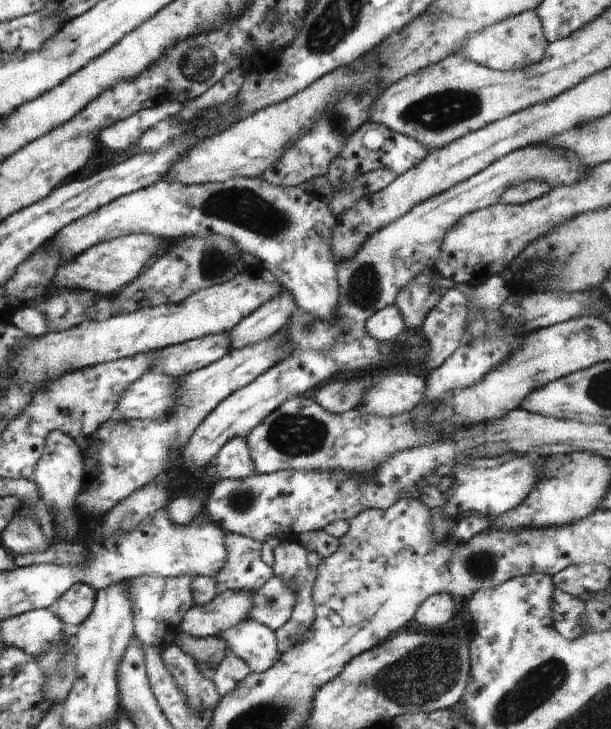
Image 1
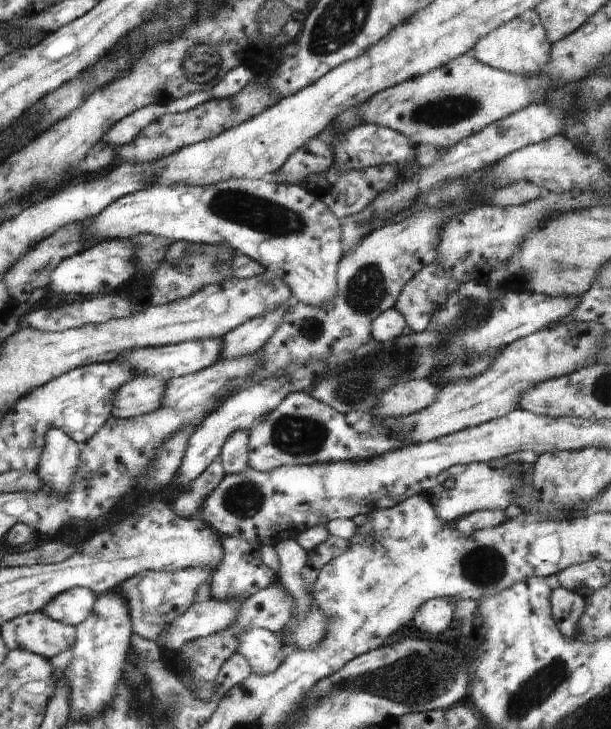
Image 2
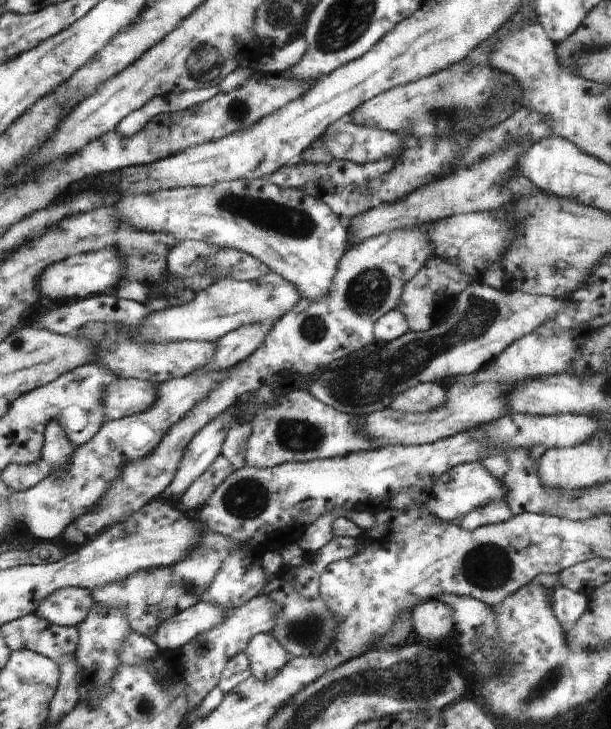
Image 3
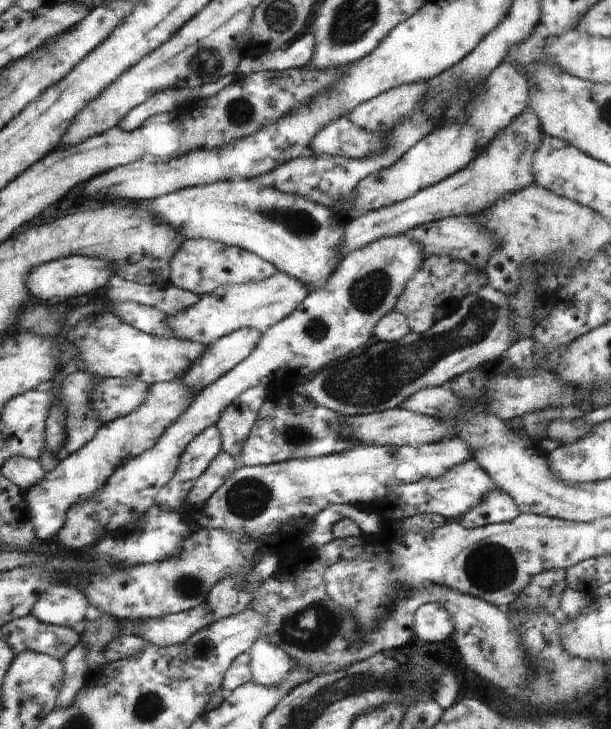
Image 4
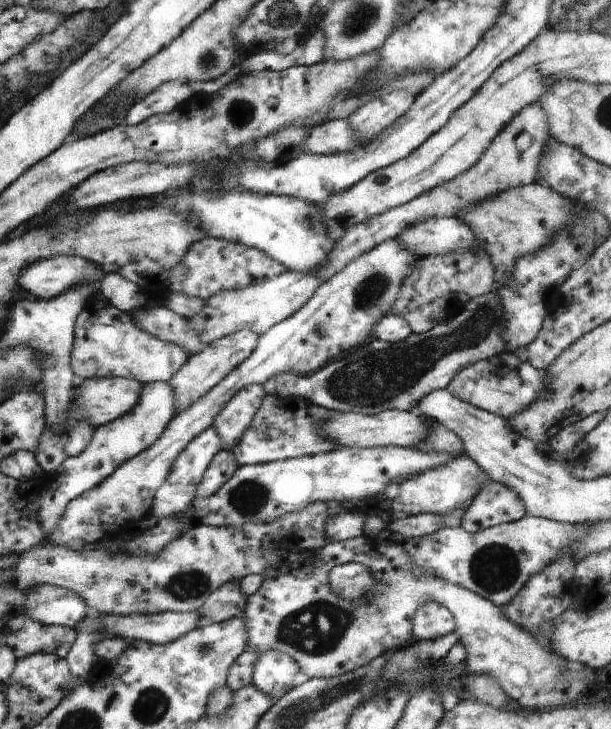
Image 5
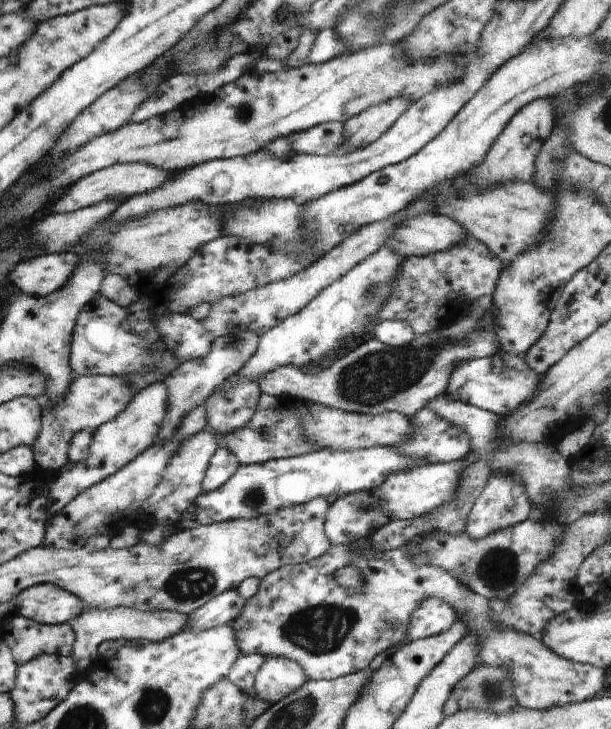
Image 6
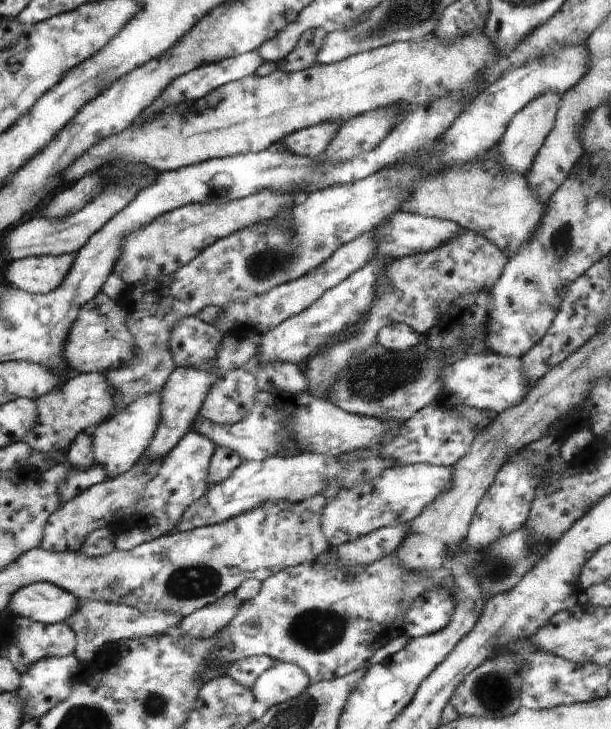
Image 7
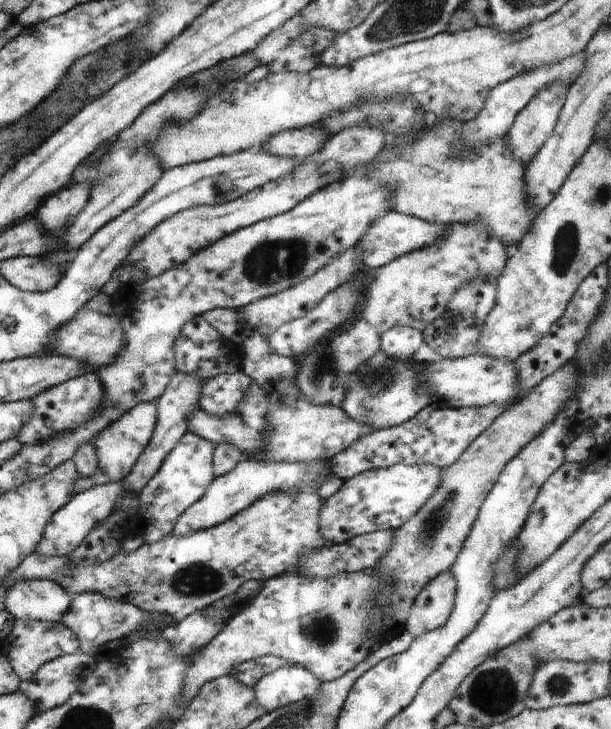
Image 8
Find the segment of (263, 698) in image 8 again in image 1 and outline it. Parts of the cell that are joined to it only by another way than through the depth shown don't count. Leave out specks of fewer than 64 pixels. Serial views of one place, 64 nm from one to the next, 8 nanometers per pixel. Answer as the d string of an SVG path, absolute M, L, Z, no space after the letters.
M242 619L237 625L219 633L228 650L239 656L252 673L263 673L279 658L275 632L266 625L250 619Z

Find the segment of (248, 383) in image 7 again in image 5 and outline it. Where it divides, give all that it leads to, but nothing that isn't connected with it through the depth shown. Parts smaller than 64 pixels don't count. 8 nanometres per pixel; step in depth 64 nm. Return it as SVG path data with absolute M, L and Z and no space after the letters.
M252 385L236 392L228 400L228 404L224 408L220 408L220 414L212 422L211 428L214 428L219 435L222 448L234 450L238 440L250 428L250 424L252 424L252 420L266 395L264 386Z

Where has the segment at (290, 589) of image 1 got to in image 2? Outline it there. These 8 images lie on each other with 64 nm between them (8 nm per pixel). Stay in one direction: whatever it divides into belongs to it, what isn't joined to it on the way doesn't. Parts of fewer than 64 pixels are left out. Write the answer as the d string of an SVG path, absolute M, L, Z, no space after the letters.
M275 579L267 588L252 594L252 596L240 603L242 604L240 614L236 616L236 620L224 632L212 634L208 638L194 640L193 642L187 643L183 649L173 652L173 655L182 654L183 659L188 664L188 670L186 670L179 668L181 667L180 661L172 663L172 671L185 684L188 690L194 690L194 682L214 681L220 668L222 668L222 664L232 654L236 653L236 640L238 640L238 636L240 636L242 630L248 630L248 628L264 628L265 630L270 630L270 632L278 634L289 624L290 618L292 618L293 599L278 579Z

